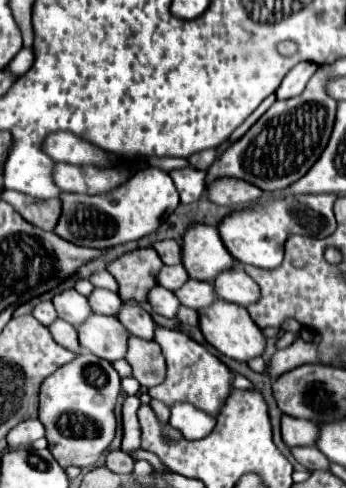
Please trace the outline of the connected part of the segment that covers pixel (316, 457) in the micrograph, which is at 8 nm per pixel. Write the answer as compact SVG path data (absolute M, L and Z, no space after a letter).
M295 447L291 449L291 453L309 471L317 471L317 469L329 471L329 459L317 447Z

